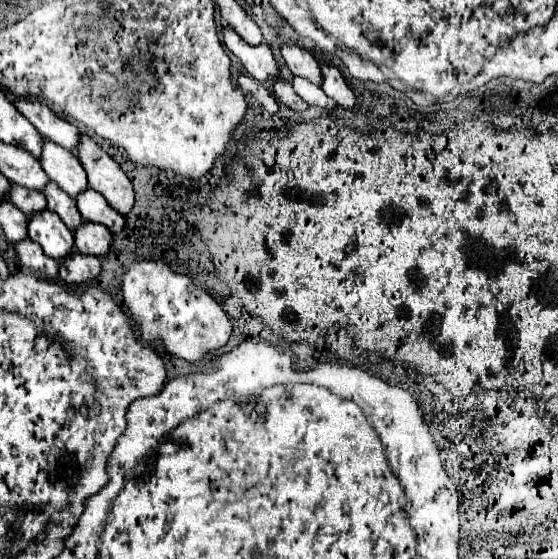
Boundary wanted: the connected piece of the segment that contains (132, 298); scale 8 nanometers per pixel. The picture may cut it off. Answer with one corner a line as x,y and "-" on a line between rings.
138,262
124,272
122,280
124,304
130,310
132,320
140,328
140,338
146,344
162,344
166,352
180,356
190,362
200,362
202,358
218,352
232,334
232,324
228,322
224,310
210,294
192,284
184,274
174,274
162,262

